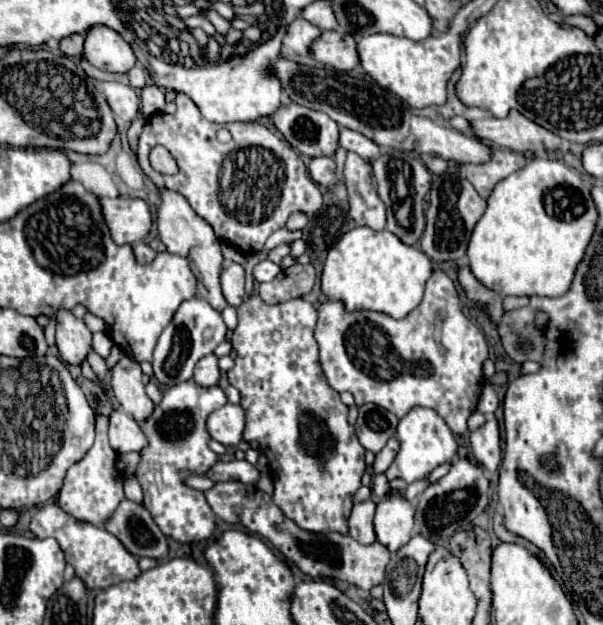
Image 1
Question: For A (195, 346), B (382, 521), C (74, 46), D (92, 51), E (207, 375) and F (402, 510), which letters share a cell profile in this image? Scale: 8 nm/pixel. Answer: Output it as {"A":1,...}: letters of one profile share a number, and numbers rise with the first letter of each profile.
{"A":1,"B":2,"C":3,"D":4,"E":5,"F":2}

